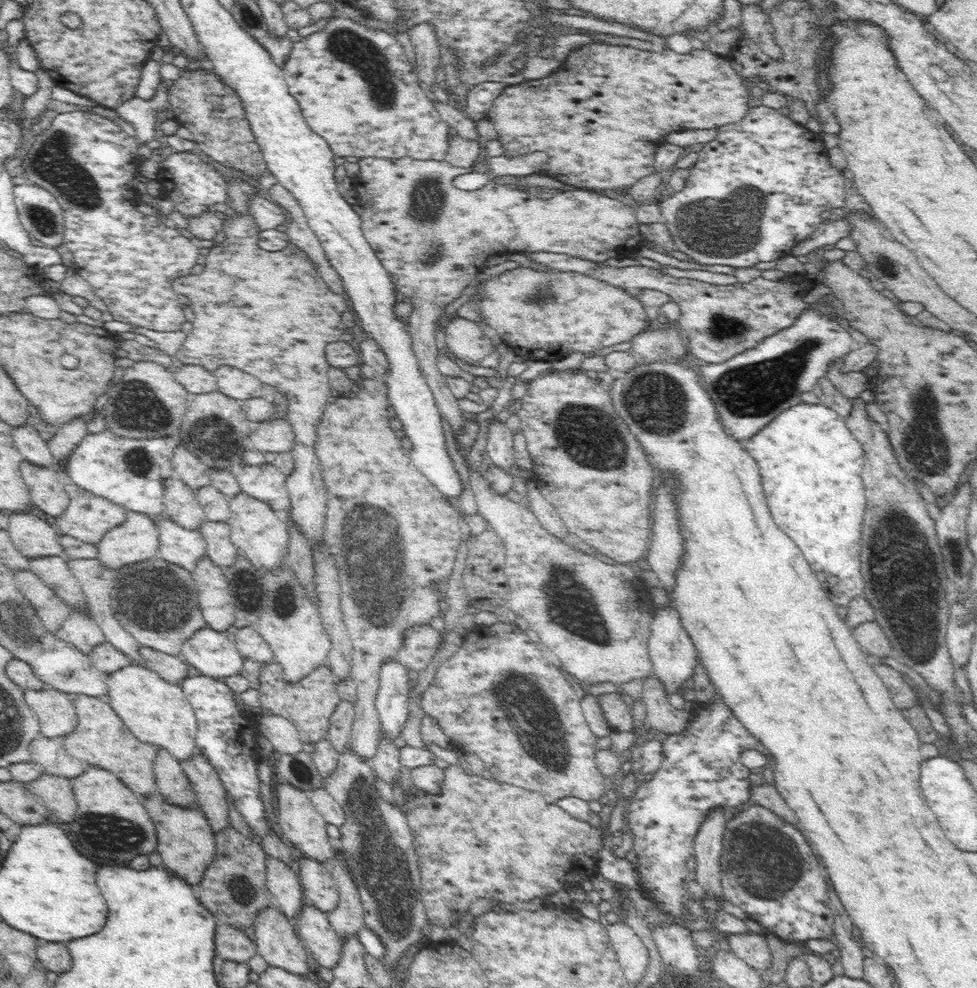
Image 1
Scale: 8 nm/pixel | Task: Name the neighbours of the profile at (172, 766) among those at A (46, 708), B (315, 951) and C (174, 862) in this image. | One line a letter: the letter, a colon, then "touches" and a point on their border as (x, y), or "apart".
A: apart
B: apart
C: touches (171, 802)

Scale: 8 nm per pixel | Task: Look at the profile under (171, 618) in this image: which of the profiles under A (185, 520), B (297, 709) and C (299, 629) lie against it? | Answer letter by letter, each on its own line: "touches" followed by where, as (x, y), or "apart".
A: apart
B: apart
C: apart

